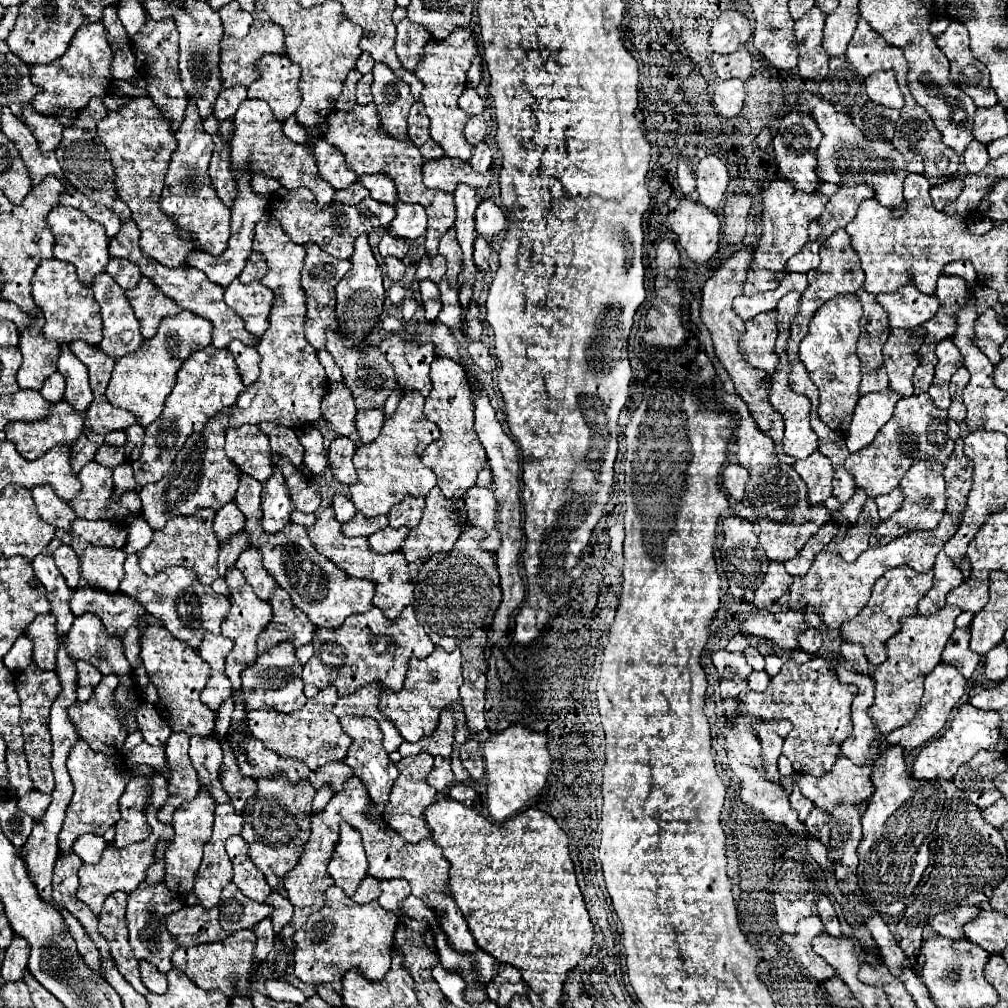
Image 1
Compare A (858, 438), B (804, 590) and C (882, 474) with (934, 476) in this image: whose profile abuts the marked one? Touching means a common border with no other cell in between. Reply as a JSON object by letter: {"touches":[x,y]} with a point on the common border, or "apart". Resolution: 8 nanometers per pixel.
{"A":"apart","B":{"touches":[907,532]},"C":{"touches":[911,464]}}

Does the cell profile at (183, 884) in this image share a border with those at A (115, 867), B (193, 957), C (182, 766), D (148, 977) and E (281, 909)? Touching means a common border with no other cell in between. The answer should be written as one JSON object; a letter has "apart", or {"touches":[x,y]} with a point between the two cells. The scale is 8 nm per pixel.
{"A":{"touches":[173,836]},"B":"apart","C":{"touches":[183,803]},"D":"apart","E":"apart"}

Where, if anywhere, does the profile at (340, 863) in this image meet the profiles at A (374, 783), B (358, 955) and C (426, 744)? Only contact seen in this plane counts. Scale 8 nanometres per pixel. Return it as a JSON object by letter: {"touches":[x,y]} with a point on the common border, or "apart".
{"A":"apart","B":{"touches":[342,890]},"C":"apart"}

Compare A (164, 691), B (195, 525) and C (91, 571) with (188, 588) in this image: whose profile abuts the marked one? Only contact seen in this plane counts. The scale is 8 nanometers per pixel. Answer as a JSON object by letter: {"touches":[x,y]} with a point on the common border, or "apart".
{"A":{"touches":[177,638]},"B":{"touches":[170,565]},"C":{"touches":[123,573]}}

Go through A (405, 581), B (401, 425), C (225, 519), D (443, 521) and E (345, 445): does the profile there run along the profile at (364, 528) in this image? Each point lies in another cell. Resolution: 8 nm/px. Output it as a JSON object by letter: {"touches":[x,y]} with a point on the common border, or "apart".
{"A":{"touches":[351,536]},"B":{"touches":[372,517]},"C":"apart","D":"apart","E":"apart"}

